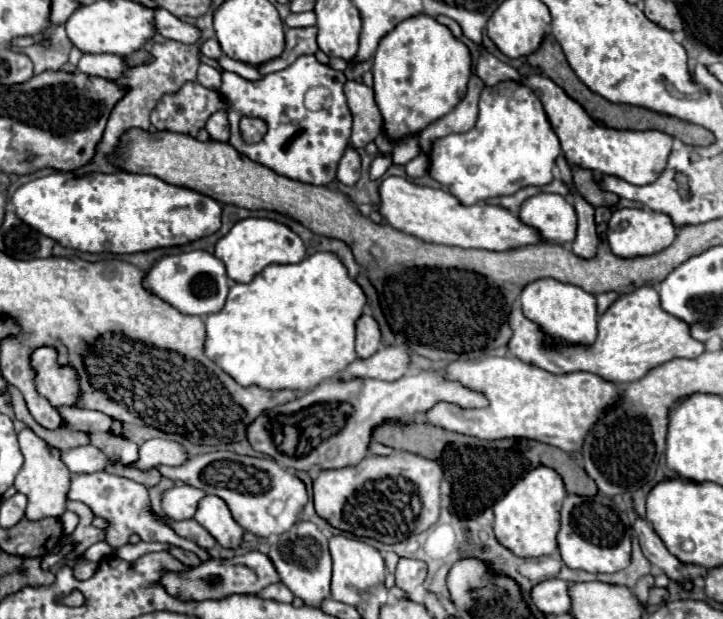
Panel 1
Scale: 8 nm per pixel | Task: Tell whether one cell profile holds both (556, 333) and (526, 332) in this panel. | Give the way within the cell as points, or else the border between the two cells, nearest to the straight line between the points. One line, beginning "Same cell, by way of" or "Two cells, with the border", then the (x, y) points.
Two cells, with the border (519, 306), (523, 314), (532, 323), (535, 323), (536, 327), (540, 328), (544, 347), (591, 347), (596, 337)

